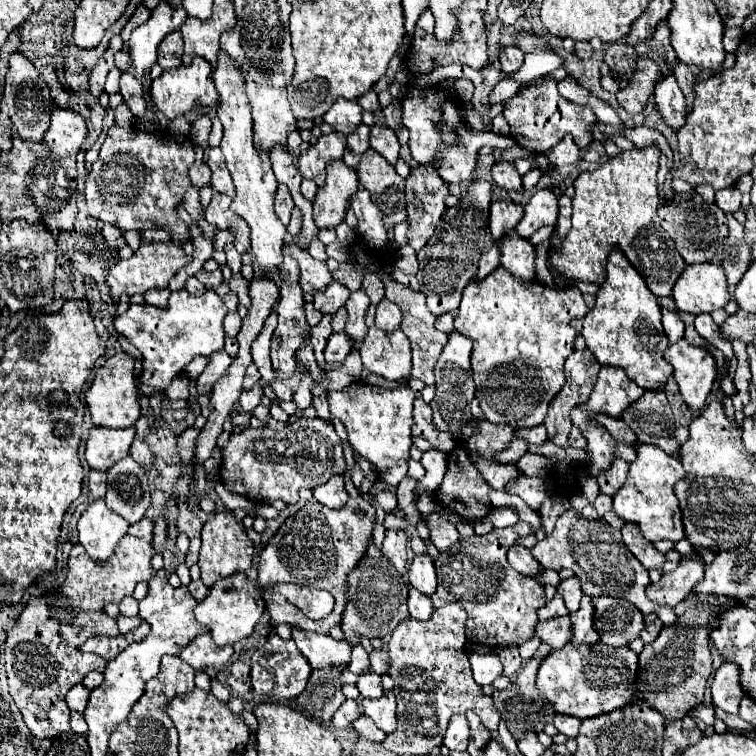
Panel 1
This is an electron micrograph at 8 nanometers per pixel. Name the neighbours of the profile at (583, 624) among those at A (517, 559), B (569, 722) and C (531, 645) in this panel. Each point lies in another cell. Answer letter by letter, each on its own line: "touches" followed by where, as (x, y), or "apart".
A: apart
B: apart
C: apart

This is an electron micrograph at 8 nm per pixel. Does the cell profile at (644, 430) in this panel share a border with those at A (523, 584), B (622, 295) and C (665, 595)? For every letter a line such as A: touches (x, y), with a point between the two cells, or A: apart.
A: apart
B: touches (653, 389)
C: apart

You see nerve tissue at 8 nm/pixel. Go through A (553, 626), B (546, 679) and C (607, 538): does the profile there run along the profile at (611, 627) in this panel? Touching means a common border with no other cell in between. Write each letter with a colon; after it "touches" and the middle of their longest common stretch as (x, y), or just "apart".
A: apart
B: touches (609, 646)
C: touches (621, 598)

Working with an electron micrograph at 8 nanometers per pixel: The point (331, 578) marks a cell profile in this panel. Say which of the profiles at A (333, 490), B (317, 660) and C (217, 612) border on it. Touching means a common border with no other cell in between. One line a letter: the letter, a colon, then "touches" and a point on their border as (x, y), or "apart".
A: touches (331, 507)
B: touches (310, 631)
C: touches (262, 597)

